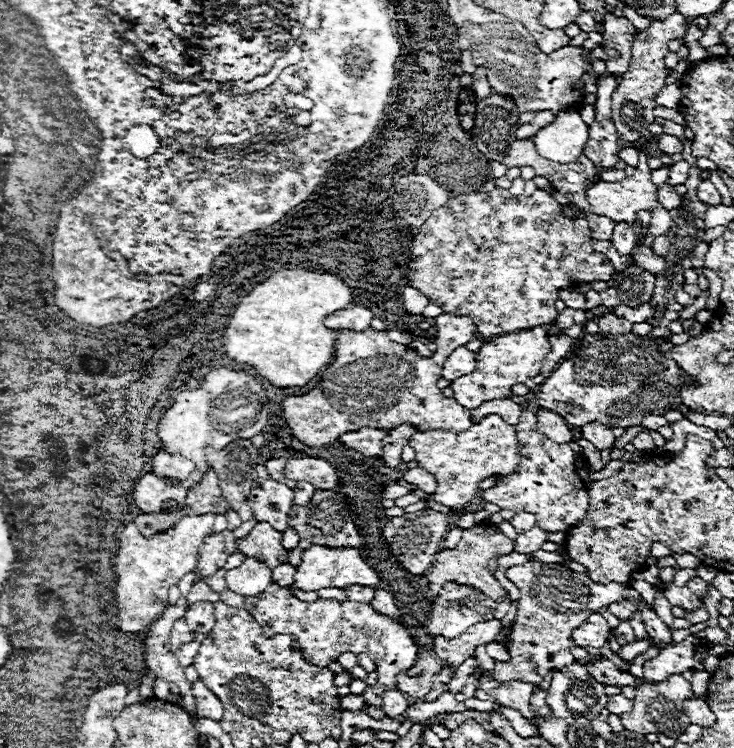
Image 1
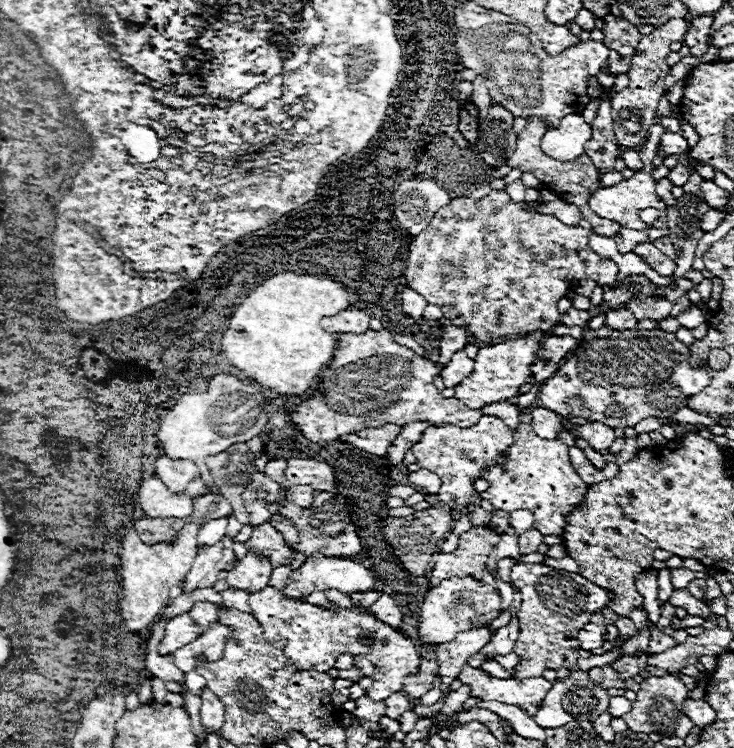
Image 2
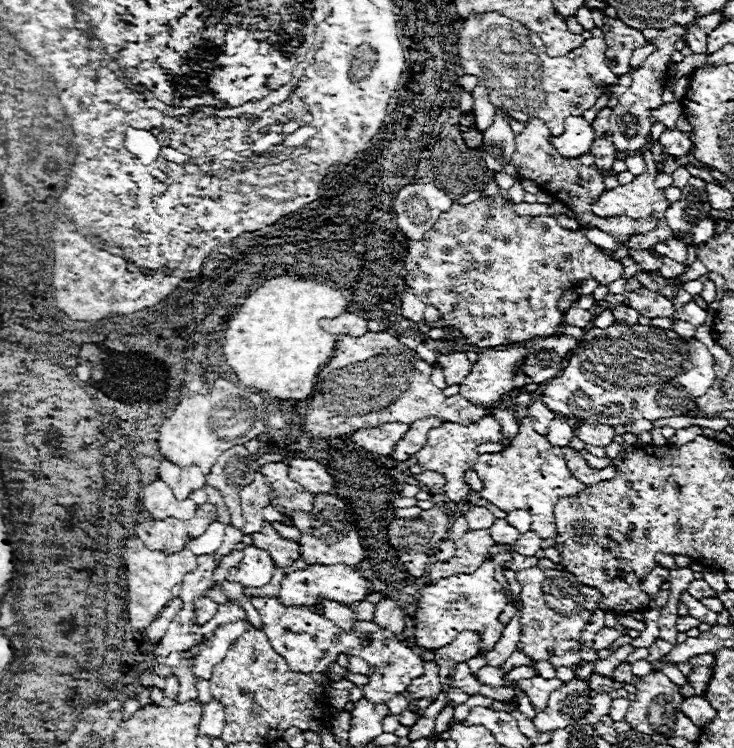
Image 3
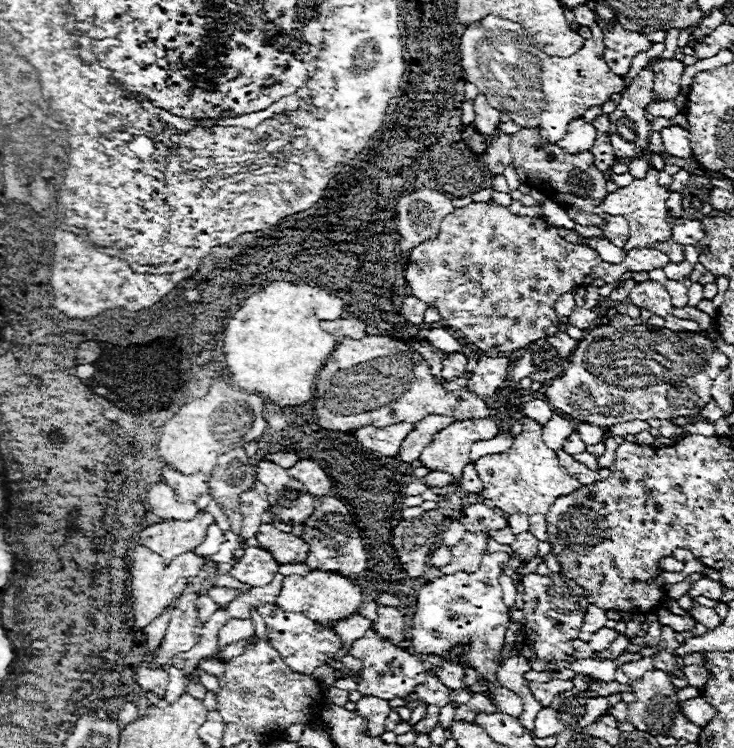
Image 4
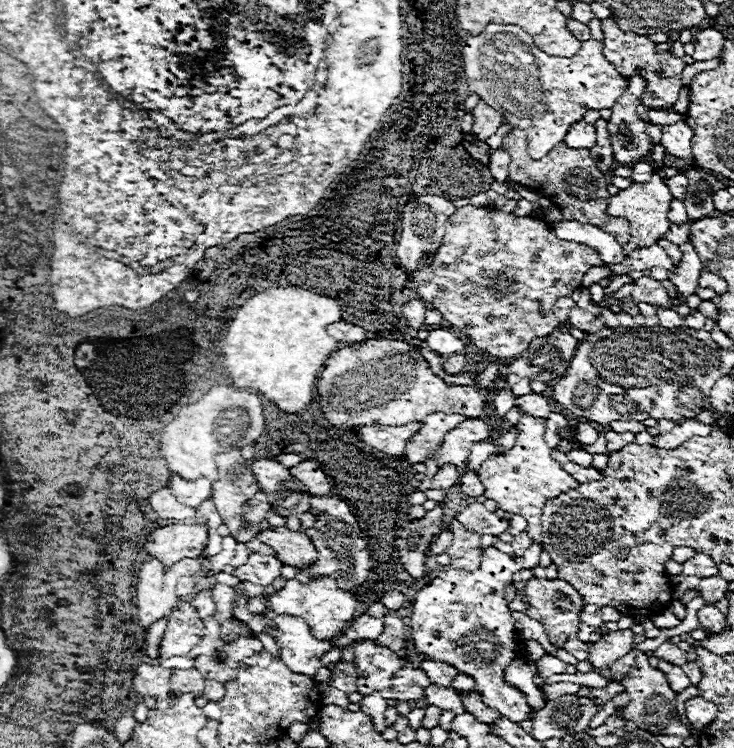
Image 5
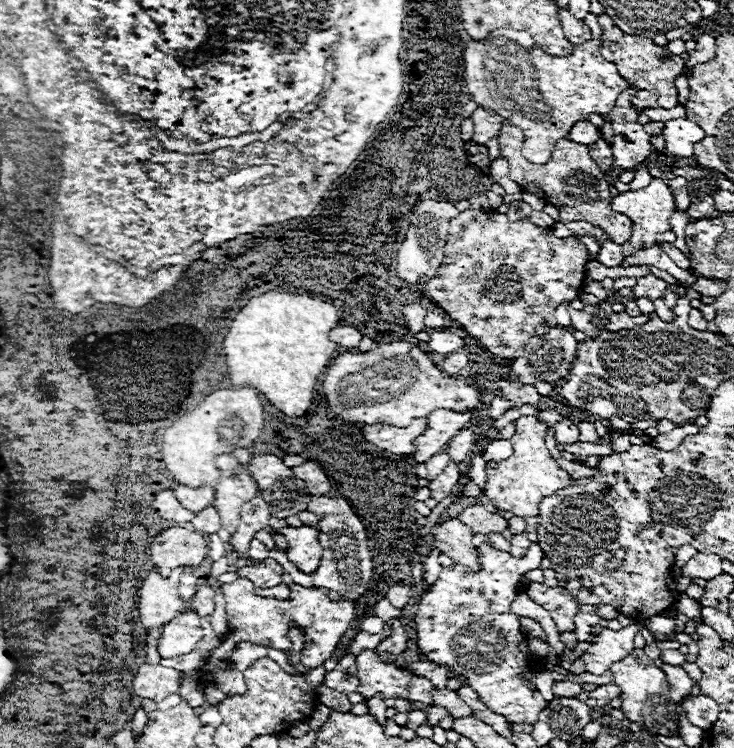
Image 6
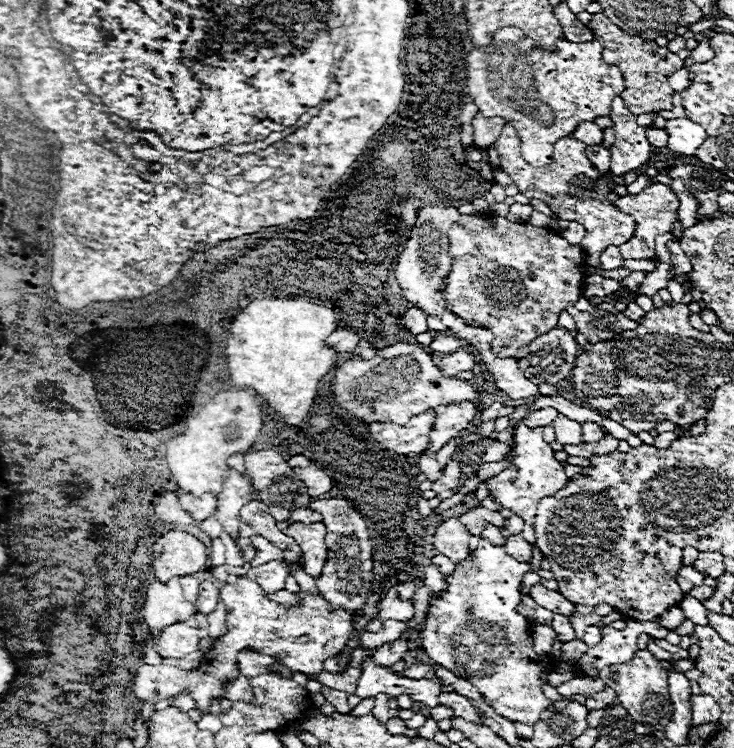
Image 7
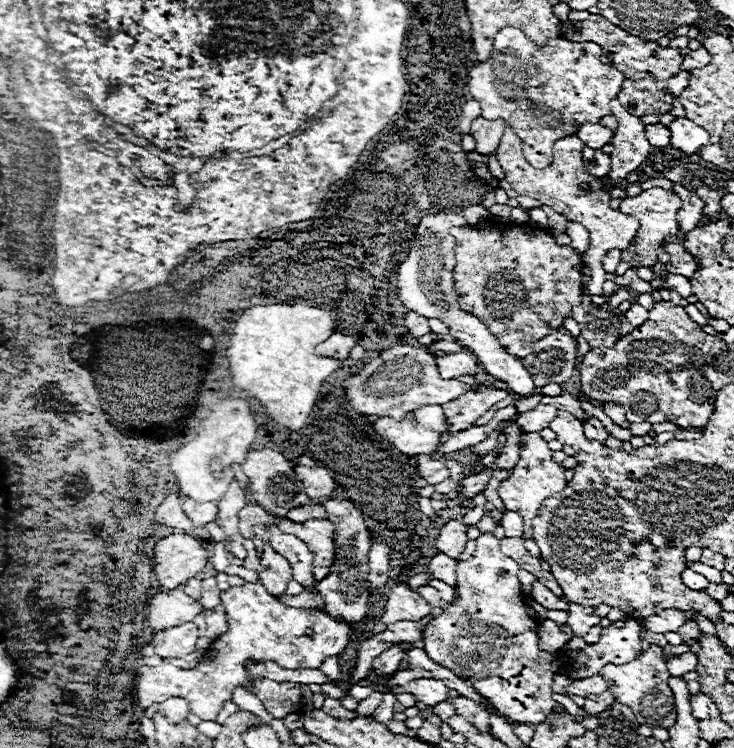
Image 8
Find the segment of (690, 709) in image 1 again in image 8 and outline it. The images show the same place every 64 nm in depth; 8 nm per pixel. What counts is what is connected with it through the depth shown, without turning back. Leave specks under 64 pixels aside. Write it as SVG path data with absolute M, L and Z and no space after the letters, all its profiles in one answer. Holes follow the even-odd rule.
M702 692L696 696L690 696L690 706L692 706L692 716L696 720L710 720L710 718L718 716L716 704Z

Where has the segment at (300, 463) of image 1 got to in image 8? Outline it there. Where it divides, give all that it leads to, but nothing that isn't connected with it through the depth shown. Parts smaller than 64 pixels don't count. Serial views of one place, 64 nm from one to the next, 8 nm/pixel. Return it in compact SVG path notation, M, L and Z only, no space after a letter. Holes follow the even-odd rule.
M296 466L294 468L296 478L304 484L304 492L316 500L316 498L324 498L330 496L336 488L336 480L332 478L332 472L328 468L322 466Z

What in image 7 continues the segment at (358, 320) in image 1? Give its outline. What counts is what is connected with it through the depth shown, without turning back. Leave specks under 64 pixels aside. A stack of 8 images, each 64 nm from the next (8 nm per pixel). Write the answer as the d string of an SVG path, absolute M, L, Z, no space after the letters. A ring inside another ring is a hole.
M334 330L326 338L326 346L332 346L332 350L336 350L338 354L352 352L358 346L358 342L360 342L360 338L350 330Z

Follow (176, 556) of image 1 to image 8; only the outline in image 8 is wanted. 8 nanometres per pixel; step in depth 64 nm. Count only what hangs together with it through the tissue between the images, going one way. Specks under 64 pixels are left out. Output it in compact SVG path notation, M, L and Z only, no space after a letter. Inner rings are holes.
M182 588L160 590L154 594L148 606L148 624L154 632L160 632L172 626L180 626L184 622L192 622L202 610L204 608L200 606L200 602L184 594Z

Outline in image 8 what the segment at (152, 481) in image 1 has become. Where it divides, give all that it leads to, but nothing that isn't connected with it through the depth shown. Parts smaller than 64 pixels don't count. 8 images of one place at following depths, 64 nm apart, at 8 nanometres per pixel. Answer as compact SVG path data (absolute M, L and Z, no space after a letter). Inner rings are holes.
M178 494L166 496L166 500L158 506L156 522L170 526L170 528L178 528L178 530L190 530L192 528L192 520L184 514L182 498Z

